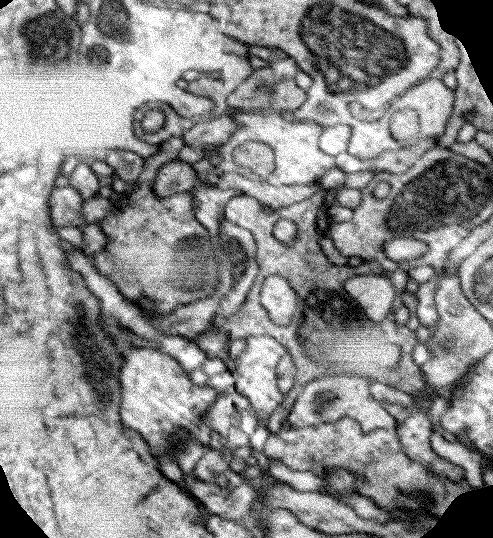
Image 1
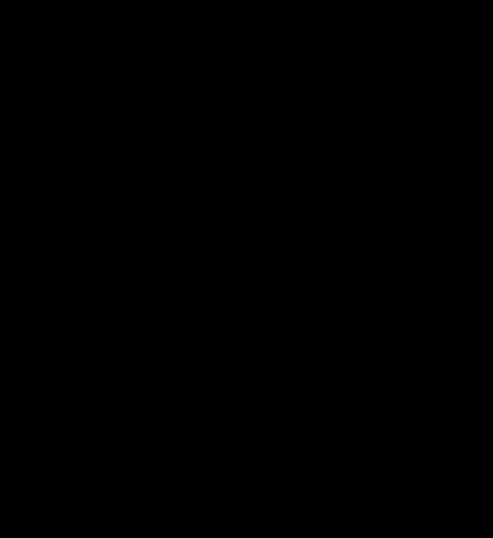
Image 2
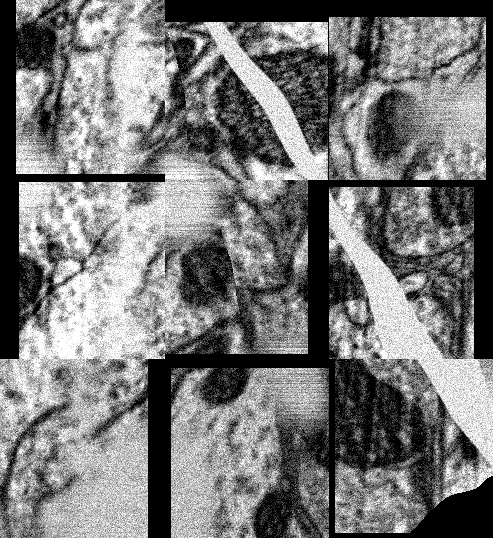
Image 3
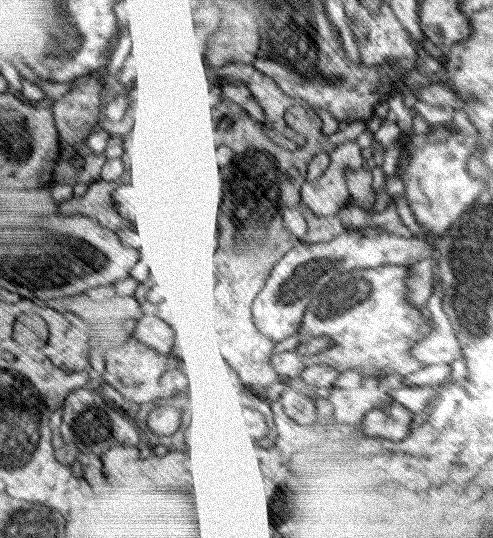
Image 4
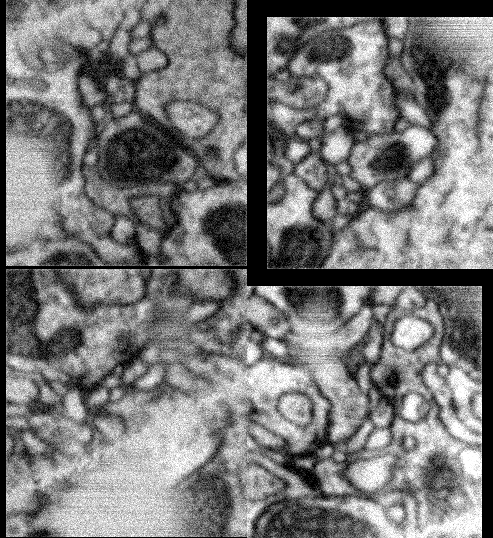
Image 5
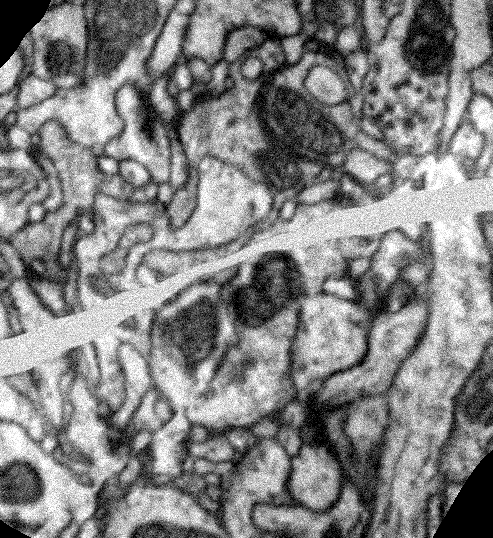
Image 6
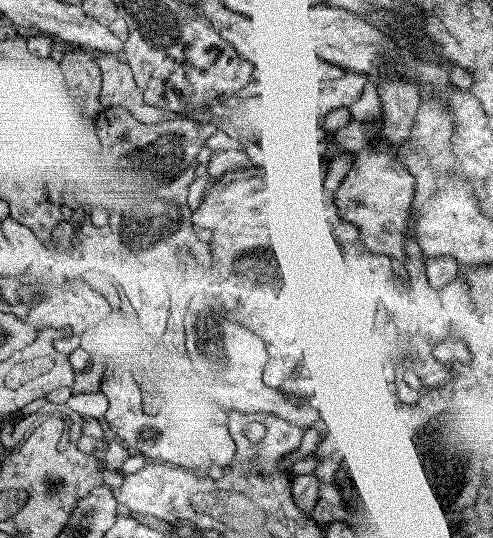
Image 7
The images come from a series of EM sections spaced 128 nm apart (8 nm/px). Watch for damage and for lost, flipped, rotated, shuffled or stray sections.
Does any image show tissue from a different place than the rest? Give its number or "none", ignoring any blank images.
3

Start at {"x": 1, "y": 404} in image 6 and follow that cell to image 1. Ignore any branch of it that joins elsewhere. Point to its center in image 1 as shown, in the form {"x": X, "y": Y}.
{"x": 371, "y": 56}

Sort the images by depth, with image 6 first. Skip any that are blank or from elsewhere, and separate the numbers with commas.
6, 7, 1, 4, 5

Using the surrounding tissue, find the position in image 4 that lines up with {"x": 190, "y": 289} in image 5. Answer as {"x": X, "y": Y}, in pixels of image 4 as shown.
{"x": 453, "y": 28}

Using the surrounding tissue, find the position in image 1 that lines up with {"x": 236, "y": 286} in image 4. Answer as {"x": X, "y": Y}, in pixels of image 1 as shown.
{"x": 278, "y": 243}

